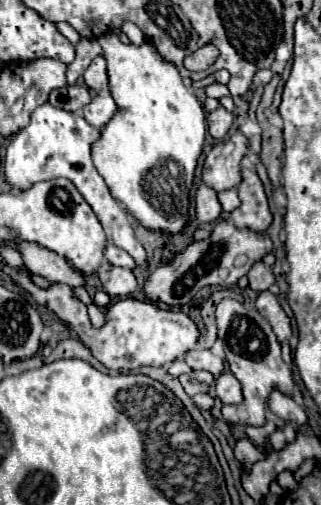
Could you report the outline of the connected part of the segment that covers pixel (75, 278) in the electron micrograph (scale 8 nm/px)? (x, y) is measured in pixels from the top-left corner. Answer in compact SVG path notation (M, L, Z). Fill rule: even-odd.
M20 243L18 251L34 275L48 279L50 283L64 283L68 287L84 285L84 275L80 275L64 257L58 257L36 243Z

